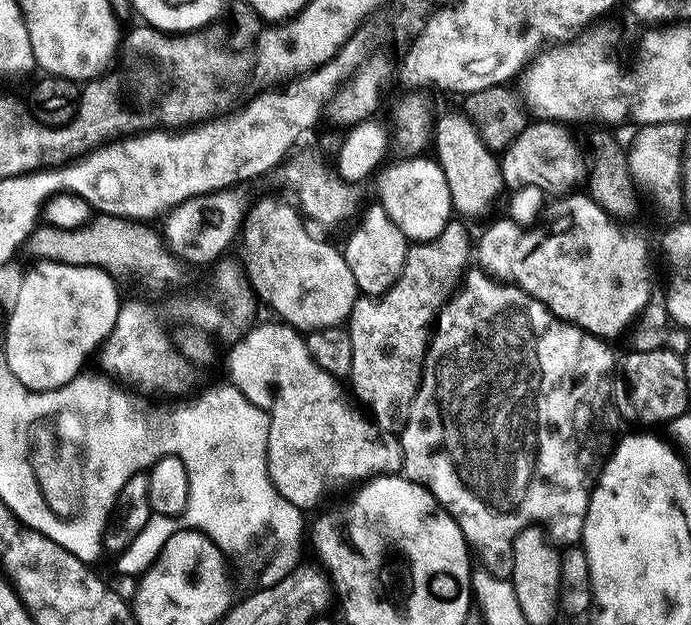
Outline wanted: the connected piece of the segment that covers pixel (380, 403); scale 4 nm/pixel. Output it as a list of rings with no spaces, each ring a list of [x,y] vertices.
[[[452,218],[436,238],[413,243],[406,254],[406,266],[402,266],[398,282],[394,282],[394,286],[390,286],[390,290],[386,290],[379,298],[361,295],[354,302],[354,310],[347,318],[350,346],[354,346],[350,392],[367,409],[381,432],[398,434],[406,426],[414,396],[420,385],[420,376],[424,373],[424,356],[428,352],[428,341],[434,335],[436,319],[441,308],[458,291],[464,273],[468,271],[473,259],[474,240],[473,237],[468,237],[469,225],[459,222],[464,223]]]

